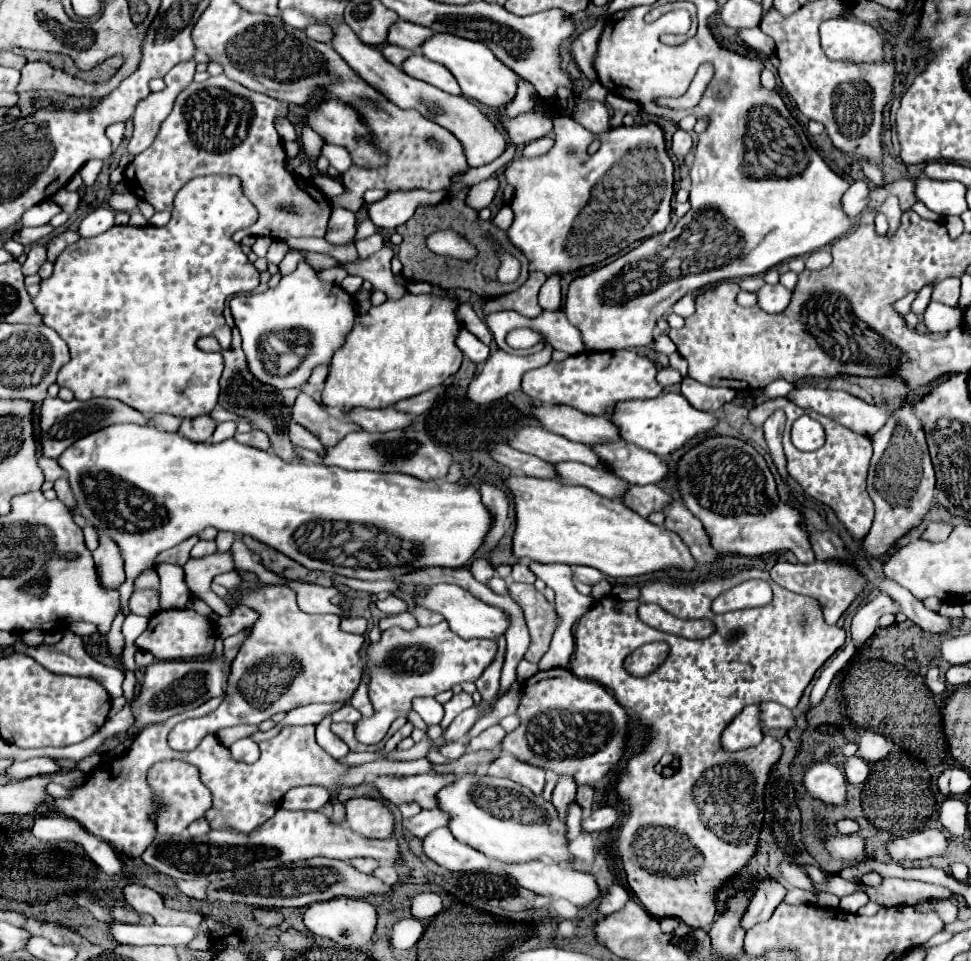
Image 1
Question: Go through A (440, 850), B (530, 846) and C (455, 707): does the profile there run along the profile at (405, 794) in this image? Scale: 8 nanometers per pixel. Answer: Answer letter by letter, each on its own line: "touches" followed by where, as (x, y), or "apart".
A: apart
B: touches (443, 788)
C: apart

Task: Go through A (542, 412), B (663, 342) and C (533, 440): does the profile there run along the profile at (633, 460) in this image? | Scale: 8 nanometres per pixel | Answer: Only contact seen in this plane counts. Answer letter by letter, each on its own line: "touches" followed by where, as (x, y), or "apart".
A: touches (606, 443)
B: apart
C: touches (599, 453)

